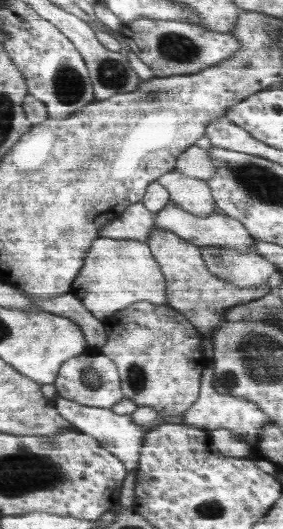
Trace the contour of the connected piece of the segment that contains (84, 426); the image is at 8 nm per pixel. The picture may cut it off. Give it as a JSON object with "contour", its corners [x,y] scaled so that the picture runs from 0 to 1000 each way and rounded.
{"contour":[[[194,745],[180,754],[191,771],[205,775],[205,783],[237,794],[269,815],[329,824],[357,841],[424,866],[445,879],[452,892],[481,890],[488,877],[498,873],[498,860],[509,847],[509,834],[523,819],[537,813],[541,803],[488,805],[459,784],[420,784],[396,779],[385,771],[336,771],[276,760],[237,756]]]}

